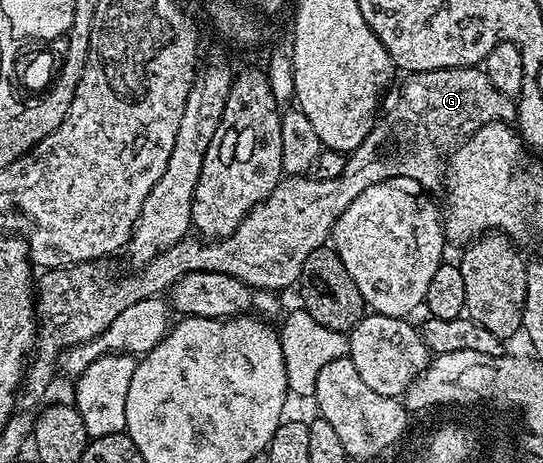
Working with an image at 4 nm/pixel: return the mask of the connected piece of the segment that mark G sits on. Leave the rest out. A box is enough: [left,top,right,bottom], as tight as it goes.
[17,67,515,410]

